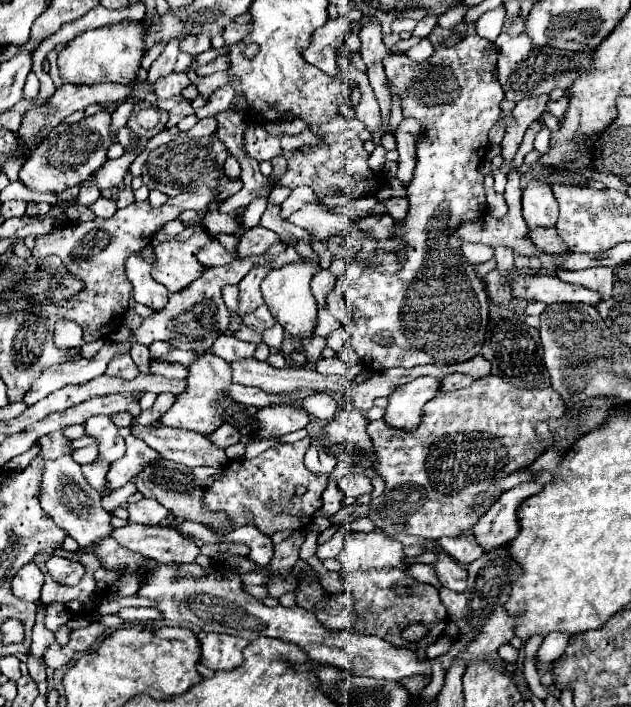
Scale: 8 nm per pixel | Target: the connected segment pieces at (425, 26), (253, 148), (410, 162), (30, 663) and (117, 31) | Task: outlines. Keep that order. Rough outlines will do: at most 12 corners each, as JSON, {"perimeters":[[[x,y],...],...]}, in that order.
{"perimeters":[[[426,16],[417,23],[412,35],[427,37],[437,24],[437,16]],[[263,126],[245,132],[245,152],[263,162],[281,154],[281,136],[267,136]],[[403,118],[393,132],[399,152],[397,180],[411,182],[421,124]],[[29,654],[27,666],[29,675],[36,681],[47,679],[43,666]],[[141,22],[75,36],[59,52],[69,84],[133,84]]]}

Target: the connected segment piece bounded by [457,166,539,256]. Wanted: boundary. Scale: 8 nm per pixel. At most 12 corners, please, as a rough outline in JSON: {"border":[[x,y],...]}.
{"border":[[511,166],[505,188],[509,212],[465,220],[457,228],[463,242],[509,246],[523,256],[539,250],[523,240],[519,174]]}

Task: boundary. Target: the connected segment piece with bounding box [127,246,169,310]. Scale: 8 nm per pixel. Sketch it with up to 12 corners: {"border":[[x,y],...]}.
{"border":[[153,248],[127,260],[133,300],[153,310],[167,302],[167,288],[151,278]]}

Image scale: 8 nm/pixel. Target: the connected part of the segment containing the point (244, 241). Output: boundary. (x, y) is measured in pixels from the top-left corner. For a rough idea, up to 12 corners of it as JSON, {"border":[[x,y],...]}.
{"border":[[257,226],[239,236],[237,258],[265,254],[277,234]]}

